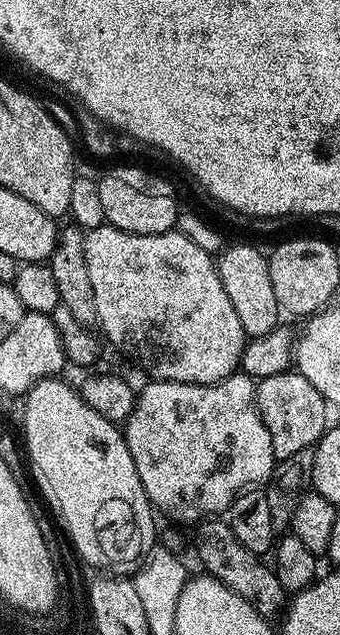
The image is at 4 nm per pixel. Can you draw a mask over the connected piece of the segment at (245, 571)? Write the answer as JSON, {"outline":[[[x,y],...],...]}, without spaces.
{"outline":[[[208,518],[206,520],[202,521],[202,523],[200,523],[198,525],[198,528],[199,528],[199,537],[196,538],[195,544],[197,547],[199,547],[199,560],[200,560],[200,562],[203,563],[205,567],[207,567],[207,568],[204,568],[206,575],[213,576],[213,577],[217,578],[218,580],[220,580],[221,583],[224,584],[225,586],[229,586],[229,590],[233,590],[241,598],[245,598],[245,602],[249,602],[250,604],[252,604],[252,606],[254,608],[256,608],[256,610],[258,610],[259,613],[262,614],[263,616],[270,617],[272,615],[271,612],[276,612],[276,614],[279,614],[284,611],[285,593],[283,591],[283,587],[281,586],[281,582],[275,576],[274,567],[272,567],[272,565],[270,563],[262,564],[264,561],[262,559],[260,559],[260,557],[254,556],[252,554],[252,552],[250,552],[249,550],[245,550],[245,546],[241,546],[241,542],[237,542],[237,538],[233,534],[233,530],[231,529],[231,525],[230,525],[230,523],[228,523],[228,521],[226,519]]]}

